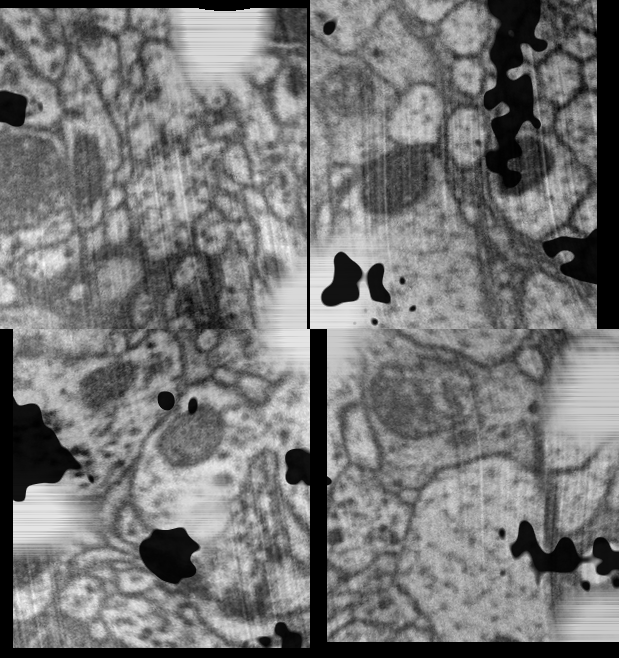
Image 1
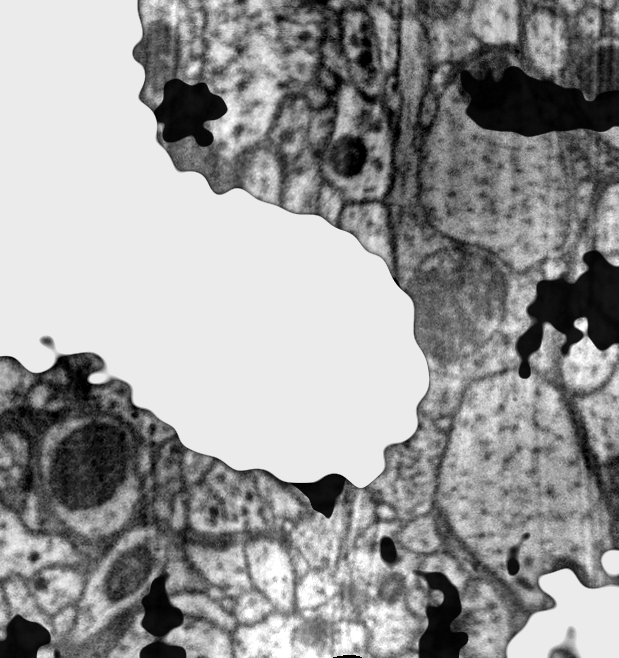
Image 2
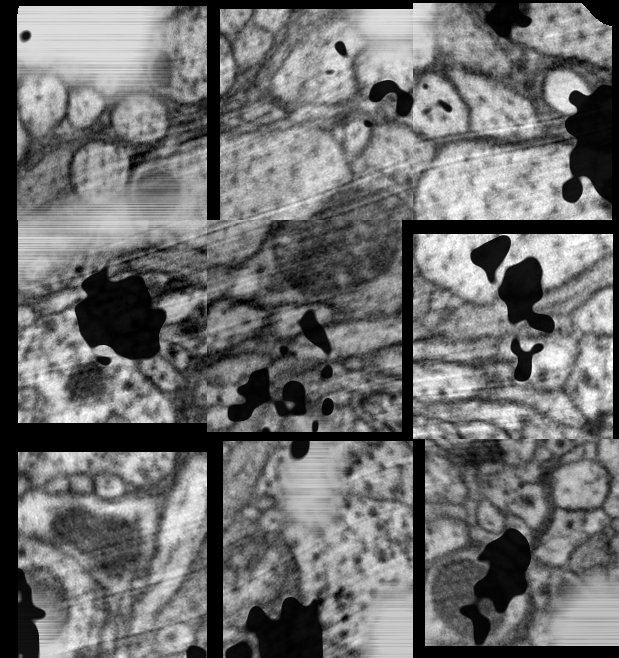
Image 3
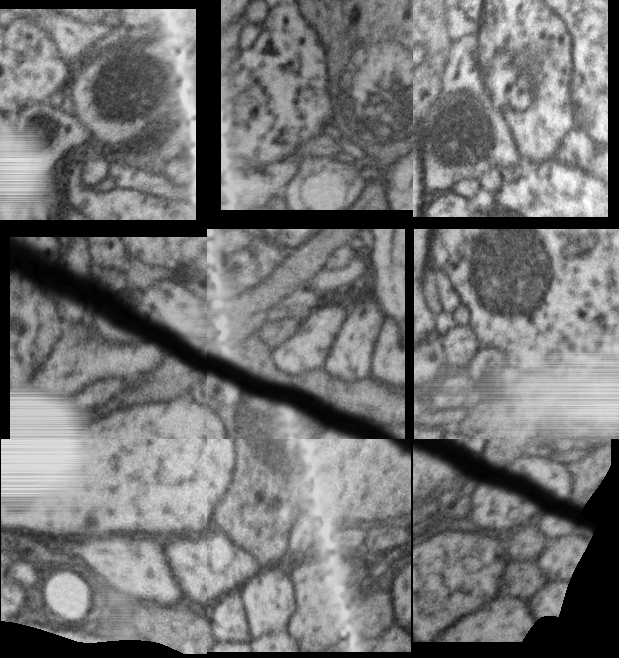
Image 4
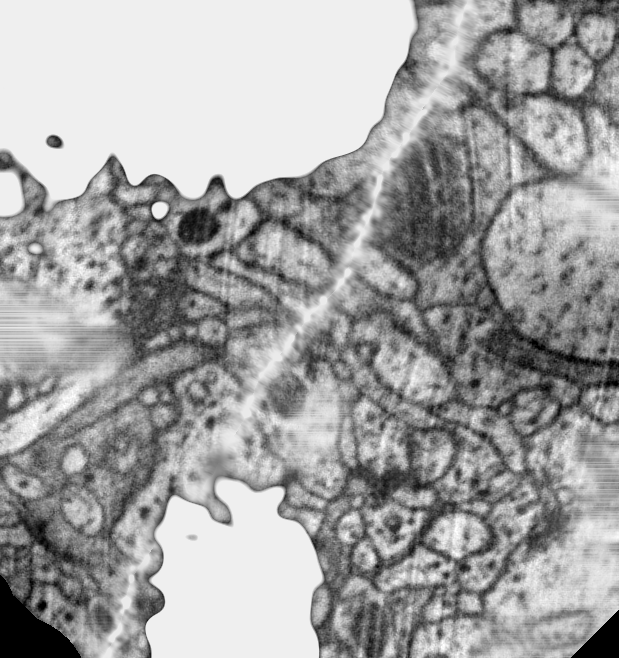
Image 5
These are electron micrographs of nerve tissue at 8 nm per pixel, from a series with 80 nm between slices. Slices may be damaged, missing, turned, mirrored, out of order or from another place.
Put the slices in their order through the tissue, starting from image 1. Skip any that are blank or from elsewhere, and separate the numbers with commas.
1, 2, 5, 3, 4

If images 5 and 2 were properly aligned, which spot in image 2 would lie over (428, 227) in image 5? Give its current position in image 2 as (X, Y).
(441, 326)

